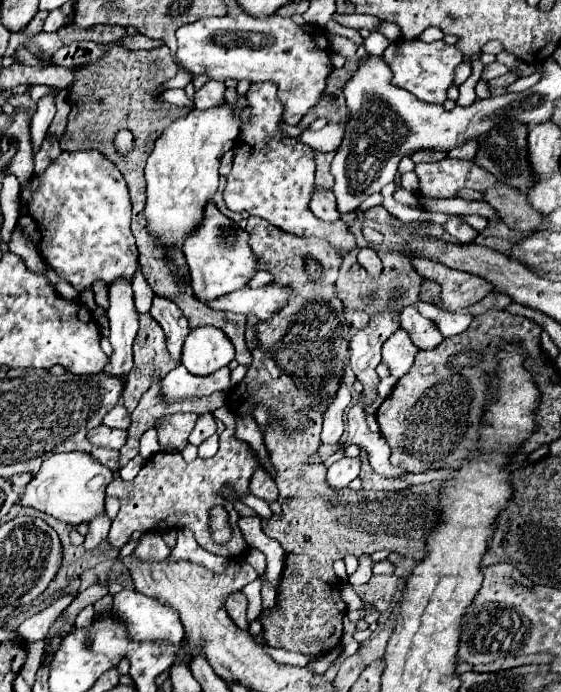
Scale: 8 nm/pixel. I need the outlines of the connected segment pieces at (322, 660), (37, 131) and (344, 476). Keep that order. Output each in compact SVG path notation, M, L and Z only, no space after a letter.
M339 644L331 650L331 652L319 658L314 658L307 666L314 672L317 672L317 674L323 674L329 669L331 663L341 654L342 650L342 644Z
M53 88L47 96L43 96L37 102L37 112L31 118L31 140L33 140L33 150L37 152L37 146L41 146L49 124L53 122L53 116L57 112L55 108L55 96L61 92L61 88Z
M341 458L339 462L335 462L329 470L327 470L327 486L331 486L333 490L343 490L347 488L361 470L361 462L359 458Z

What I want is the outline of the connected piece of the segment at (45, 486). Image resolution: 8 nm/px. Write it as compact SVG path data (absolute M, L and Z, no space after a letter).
M89 452L53 454L44 460L39 472L33 474L31 482L25 486L25 492L19 498L19 504L47 512L66 524L76 526L81 522L89 522L93 514L101 514L101 510L105 510L105 488L111 480L113 472L99 464Z

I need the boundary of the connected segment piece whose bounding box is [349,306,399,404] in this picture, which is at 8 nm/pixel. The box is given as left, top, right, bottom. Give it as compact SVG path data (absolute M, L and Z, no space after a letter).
M391 306L379 314L375 314L369 324L355 332L349 342L349 364L357 380L365 386L365 404L375 400L375 386L379 376L375 372L377 364L381 362L381 346L399 328L399 312Z

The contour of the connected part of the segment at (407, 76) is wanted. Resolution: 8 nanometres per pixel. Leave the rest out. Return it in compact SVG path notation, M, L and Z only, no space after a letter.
M397 40L391 42L383 54L385 64L391 68L393 78L391 84L409 90L417 100L425 104L443 104L447 98L447 88L453 84L455 66L463 62L461 50L457 46L449 46L445 42L431 42L425 44L421 40Z

